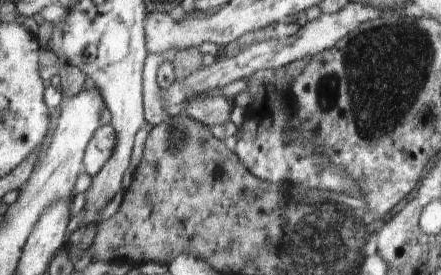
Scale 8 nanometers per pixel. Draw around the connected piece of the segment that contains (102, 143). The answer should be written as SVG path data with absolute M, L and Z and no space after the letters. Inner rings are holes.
M111 124L99 126L88 141L83 154L83 165L87 175L97 175L111 157L116 144L116 131Z

